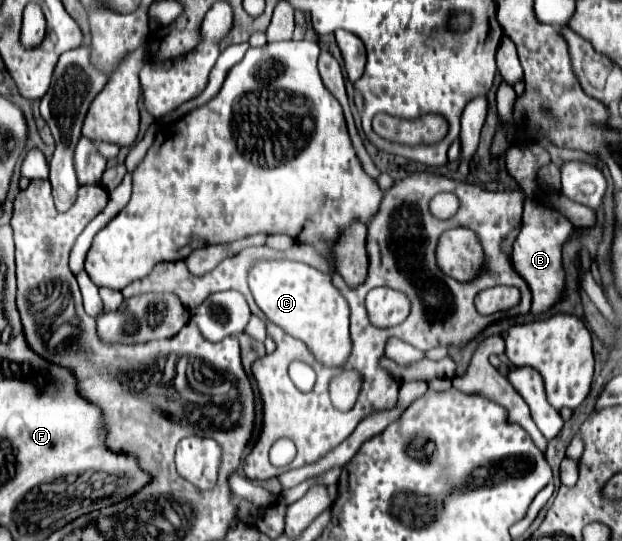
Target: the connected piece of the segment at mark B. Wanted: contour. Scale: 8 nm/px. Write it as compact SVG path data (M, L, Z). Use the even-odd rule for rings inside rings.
M525 199L523 203L523 227L519 231L517 241L513 243L513 261L515 269L523 273L523 279L529 283L531 293L533 293L533 307L531 315L541 315L549 311L555 303L563 299L565 293L565 271L563 271L563 261L561 261L561 245L569 237L573 229L573 223L565 219L559 211L543 207L535 203L533 199ZM525 217L529 217L529 229L525 229Z

